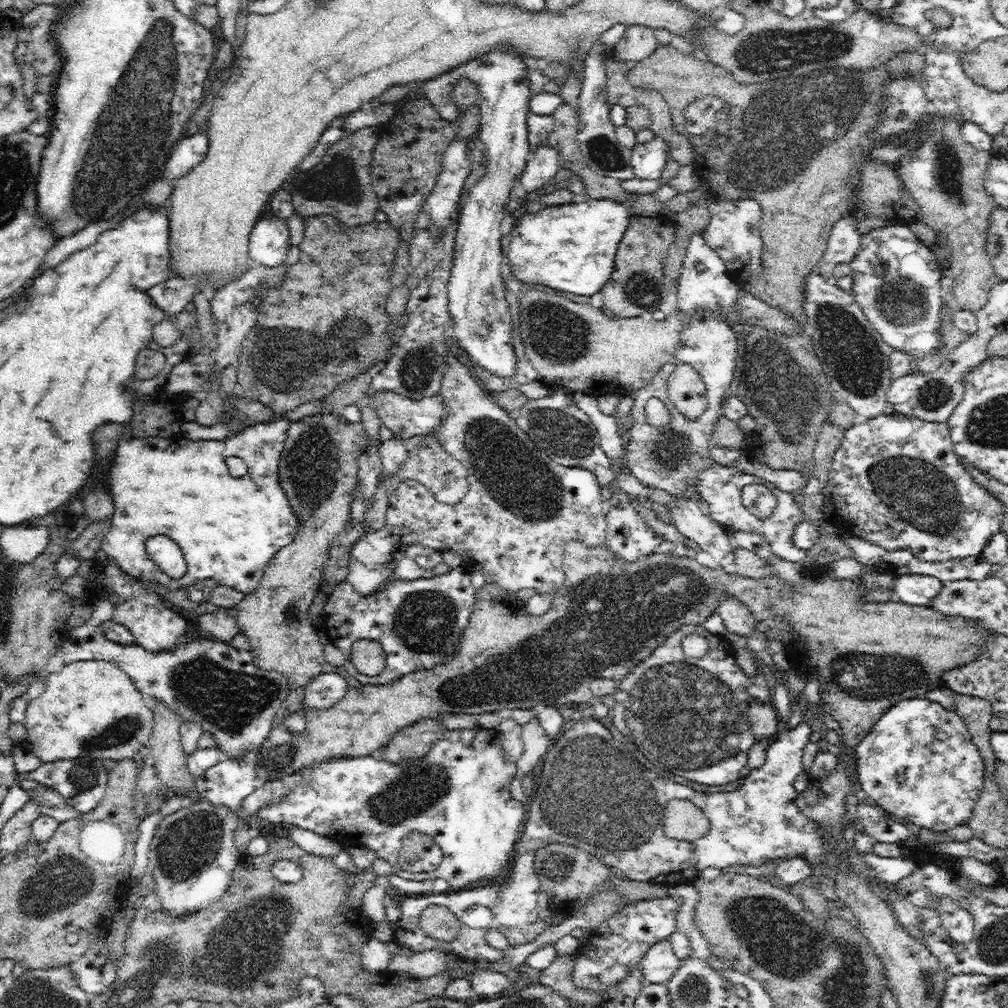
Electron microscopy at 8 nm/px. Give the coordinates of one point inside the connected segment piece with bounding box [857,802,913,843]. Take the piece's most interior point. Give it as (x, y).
(882, 829)

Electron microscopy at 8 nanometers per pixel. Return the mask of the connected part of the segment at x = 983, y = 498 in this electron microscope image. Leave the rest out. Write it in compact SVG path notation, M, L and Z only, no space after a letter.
M882 413L868 422L859 426L852 425L844 434L842 443L833 459L833 464L829 473L829 480L823 489L825 498L824 520L836 525L838 529L851 535L869 540L872 544L880 546L888 551L908 549L920 561L939 562L949 559L966 559L970 556L983 555L984 548L992 540L992 535L1001 530L1004 518L1004 505L1001 500L996 499L992 493L986 491L980 484L977 484L967 466L962 465L951 440L951 432L947 422L928 422L920 418L904 416L904 414Z

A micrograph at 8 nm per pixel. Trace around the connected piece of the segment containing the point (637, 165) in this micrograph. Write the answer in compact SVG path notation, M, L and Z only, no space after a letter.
M655 133L648 142L635 143L631 148L634 174L644 180L658 180L669 158L668 144Z

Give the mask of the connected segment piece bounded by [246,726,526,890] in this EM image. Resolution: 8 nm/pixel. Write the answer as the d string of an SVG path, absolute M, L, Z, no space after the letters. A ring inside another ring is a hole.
M470 728L464 730L444 730L444 736L440 740L436 740L430 748L430 752L424 756L424 758L416 758L416 760L402 760L402 762L388 762L387 760L382 760L381 757L375 754L368 754L368 756L356 756L352 758L338 758L338 760L325 759L319 761L318 764L312 764L306 768L302 768L298 775L302 775L302 780L300 784L288 792L288 796L284 796L282 800L274 802L274 804L266 804L266 806L260 806L258 810L248 810L246 815L246 820L248 823L258 822L262 820L268 820L275 825L287 823L294 824L297 827L305 828L306 830L312 830L316 834L327 836L328 838L335 840L340 843L343 848L350 847L366 847L376 853L376 856L387 860L391 865L393 865L393 872L400 875L402 878L408 880L428 880L442 878L448 881L449 887L452 890L462 890L465 885L472 884L472 882L480 882L480 880L490 880L492 881L496 877L500 877L500 882L502 878L508 873L510 869L510 864L512 863L515 844L519 840L520 824L524 820L524 805L522 801L516 801L511 797L510 785L514 780L516 774L517 765L514 762L510 762L505 758L503 751L503 746L501 745L501 740L494 738L493 731L489 729ZM412 831L420 831L426 835L432 836L434 842L442 849L443 860L440 866L432 872L421 872L412 873L404 870L399 864L399 849L401 848L401 840Z

